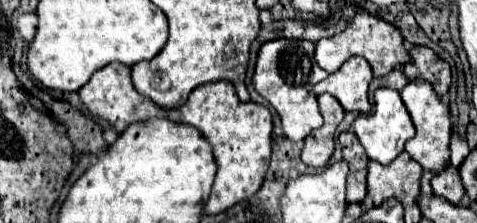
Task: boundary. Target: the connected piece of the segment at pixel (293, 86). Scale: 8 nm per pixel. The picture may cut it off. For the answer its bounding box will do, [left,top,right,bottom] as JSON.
[252,40,328,142]

